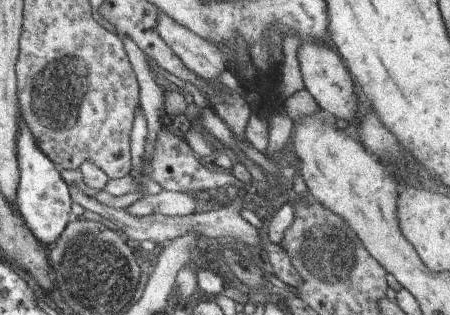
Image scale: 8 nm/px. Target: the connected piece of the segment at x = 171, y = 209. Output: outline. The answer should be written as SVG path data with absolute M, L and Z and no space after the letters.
M160 191L155 195L146 193L124 210L135 217L148 215L184 216L194 213L194 197L191 194L174 191Z

